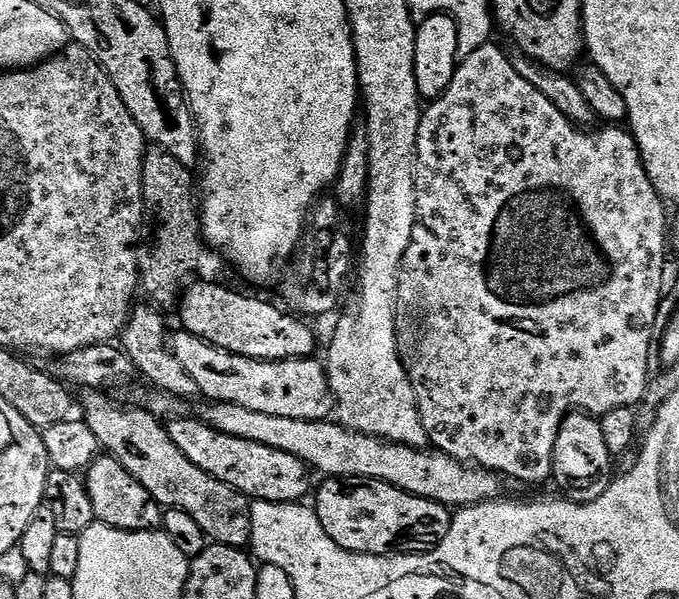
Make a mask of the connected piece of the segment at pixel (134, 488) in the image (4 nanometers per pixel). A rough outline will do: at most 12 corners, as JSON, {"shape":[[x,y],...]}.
{"shape":[[113,456],[83,482],[99,523],[127,532],[161,527],[150,490]]}

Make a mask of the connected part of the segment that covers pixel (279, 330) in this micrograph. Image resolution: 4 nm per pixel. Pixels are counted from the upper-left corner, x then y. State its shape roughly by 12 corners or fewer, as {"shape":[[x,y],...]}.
{"shape":[[189,283],[183,331],[242,358],[307,360],[307,319],[224,284]]}

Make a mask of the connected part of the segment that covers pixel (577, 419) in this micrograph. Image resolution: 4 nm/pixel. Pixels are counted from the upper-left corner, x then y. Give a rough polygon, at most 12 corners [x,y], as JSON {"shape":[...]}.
{"shape":[[570,412],[554,442],[554,484],[592,504],[613,482],[599,419]]}

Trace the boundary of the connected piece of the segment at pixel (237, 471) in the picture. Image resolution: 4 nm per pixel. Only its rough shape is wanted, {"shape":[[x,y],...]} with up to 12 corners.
{"shape":[[203,419],[167,421],[198,470],[249,500],[305,499],[294,454],[234,438]]}

